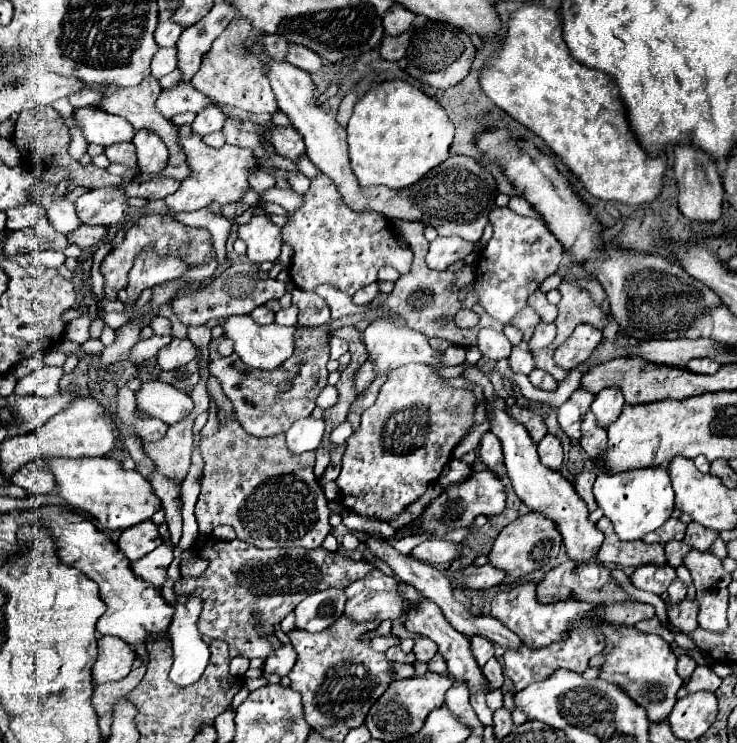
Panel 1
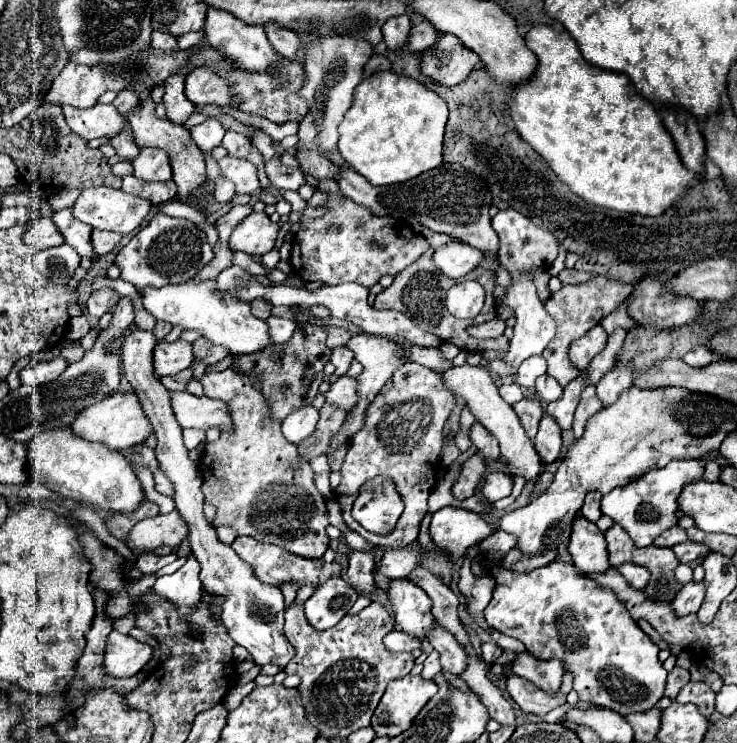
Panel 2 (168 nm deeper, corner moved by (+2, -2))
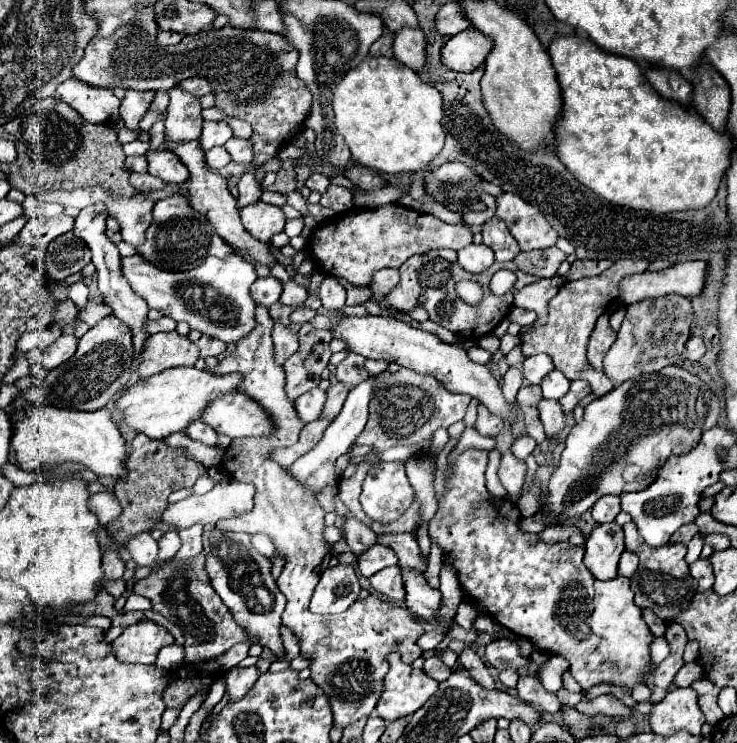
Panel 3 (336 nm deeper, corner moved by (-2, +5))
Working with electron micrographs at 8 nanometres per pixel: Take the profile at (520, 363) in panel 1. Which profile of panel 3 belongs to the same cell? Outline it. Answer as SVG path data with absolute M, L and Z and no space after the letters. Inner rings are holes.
M533 355L523 361L523 377L529 383L541 383L549 371L553 371L553 361L549 355Z

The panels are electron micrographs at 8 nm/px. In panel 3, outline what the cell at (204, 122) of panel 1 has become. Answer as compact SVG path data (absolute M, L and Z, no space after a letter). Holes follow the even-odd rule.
M205 121L199 143L205 151L209 151L215 145L225 145L229 137L233 137L233 133L225 121Z

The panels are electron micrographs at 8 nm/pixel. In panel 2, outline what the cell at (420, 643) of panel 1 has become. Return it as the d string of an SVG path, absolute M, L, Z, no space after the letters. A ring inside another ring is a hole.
M433 650L433 652L427 656L427 660L423 662L423 672L421 672L421 678L425 678L425 680L433 680L439 672L441 672L439 654Z

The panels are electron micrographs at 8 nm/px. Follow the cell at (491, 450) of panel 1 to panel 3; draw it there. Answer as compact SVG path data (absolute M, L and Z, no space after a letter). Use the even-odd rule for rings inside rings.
M479 405L479 417L477 417L475 429L481 435L485 435L485 437L497 437L503 427L505 427L505 423L501 421L501 417L493 417L491 413L487 413L487 409L483 405Z

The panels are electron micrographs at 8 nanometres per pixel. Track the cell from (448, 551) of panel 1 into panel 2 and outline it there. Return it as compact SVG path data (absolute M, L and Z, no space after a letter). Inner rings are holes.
M413 548L385 550L383 558L377 562L375 570L387 578L405 578L415 566L421 564L421 554Z

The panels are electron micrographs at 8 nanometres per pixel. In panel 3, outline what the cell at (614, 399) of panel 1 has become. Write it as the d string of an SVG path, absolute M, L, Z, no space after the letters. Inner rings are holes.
M661 297L657 301L639 301L635 305L629 305L625 321L617 333L617 341L611 345L611 349L607 351L607 355L603 359L603 373L615 385L621 385L629 379L639 377L643 369L645 369L645 373L655 373L667 365L675 365L681 359L685 343L689 339L691 321L693 321L693 309L691 309L691 301L687 297Z

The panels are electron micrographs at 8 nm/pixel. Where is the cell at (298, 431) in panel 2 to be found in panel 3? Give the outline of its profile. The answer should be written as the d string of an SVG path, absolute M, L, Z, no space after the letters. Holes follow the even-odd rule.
M313 389L295 399L295 411L303 423L317 421L321 417L323 405L325 405L325 391L321 389Z

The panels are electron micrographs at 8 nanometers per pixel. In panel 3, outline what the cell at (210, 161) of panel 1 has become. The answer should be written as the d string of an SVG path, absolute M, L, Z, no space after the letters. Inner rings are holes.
M298 191L285 194L287 204L298 210L303 216L308 216L307 200L304 199Z

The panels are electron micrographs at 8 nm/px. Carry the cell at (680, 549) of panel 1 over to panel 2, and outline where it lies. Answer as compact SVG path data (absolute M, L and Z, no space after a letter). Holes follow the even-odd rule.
M687 540L687 542L683 542L683 544L677 544L677 546L673 548L673 552L677 554L679 562L689 564L689 562L701 558L701 556L707 556L711 550L709 550L705 544L697 544L697 542L689 542L689 540Z

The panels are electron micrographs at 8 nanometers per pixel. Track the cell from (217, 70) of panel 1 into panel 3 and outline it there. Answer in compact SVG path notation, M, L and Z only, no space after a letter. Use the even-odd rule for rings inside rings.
M191 77L191 79L185 79L185 81L181 81L179 85L181 85L185 91L189 91L191 95L195 95L195 97L203 97L203 95L207 95L207 93L213 91L211 83L205 81L203 77Z

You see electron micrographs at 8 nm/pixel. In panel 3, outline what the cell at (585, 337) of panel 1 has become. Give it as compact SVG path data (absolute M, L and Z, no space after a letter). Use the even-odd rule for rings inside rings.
M601 315L597 319L597 325L591 333L589 339L589 347L587 347L587 361L595 367L595 369L603 369L603 357L611 347L611 341L615 341L615 331L611 335L611 327L609 327L609 315Z

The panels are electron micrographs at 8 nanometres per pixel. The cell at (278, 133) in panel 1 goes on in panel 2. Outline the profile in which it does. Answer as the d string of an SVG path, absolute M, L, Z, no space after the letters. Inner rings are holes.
M299 150L297 160L301 162L301 170L305 174L325 180L337 180L339 168L329 158L325 158L319 150Z

